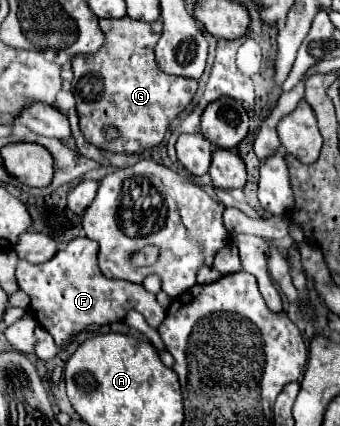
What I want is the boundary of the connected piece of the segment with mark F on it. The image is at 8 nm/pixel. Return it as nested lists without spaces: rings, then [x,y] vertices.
[[[74,238],[44,264],[20,260],[16,266],[16,280],[20,290],[30,296],[30,310],[36,322],[52,334],[58,346],[66,344],[88,324],[102,326],[124,320],[128,310],[138,310],[152,328],[158,328],[166,316],[166,310],[156,302],[156,296],[146,292],[142,284],[104,278],[98,268],[98,244],[88,238]]]

